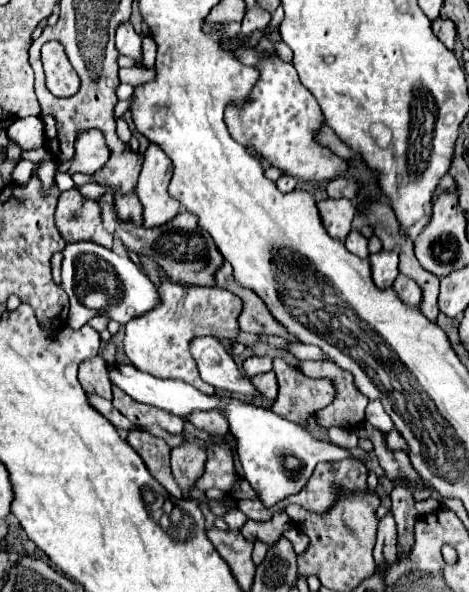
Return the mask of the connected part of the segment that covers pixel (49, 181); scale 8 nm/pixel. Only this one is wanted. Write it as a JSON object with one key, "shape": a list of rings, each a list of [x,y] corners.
{"shape":[[[43,158],[43,160],[37,164],[35,174],[37,174],[39,182],[41,182],[43,194],[49,194],[49,190],[55,186],[55,180],[53,180],[55,172],[57,172],[57,164],[55,164],[55,160],[51,160],[51,158]]]}

